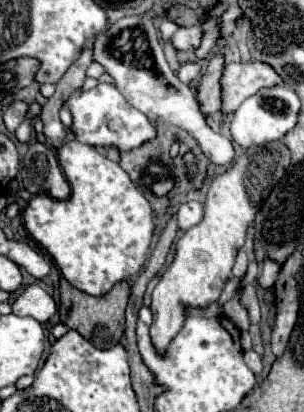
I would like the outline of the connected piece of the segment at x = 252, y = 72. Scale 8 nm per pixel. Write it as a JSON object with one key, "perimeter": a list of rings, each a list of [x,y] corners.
{"perimeter":[[[232,62],[226,64],[222,74],[222,112],[230,114],[254,92],[260,88],[268,88],[274,84],[282,84],[282,78],[262,62]]]}

